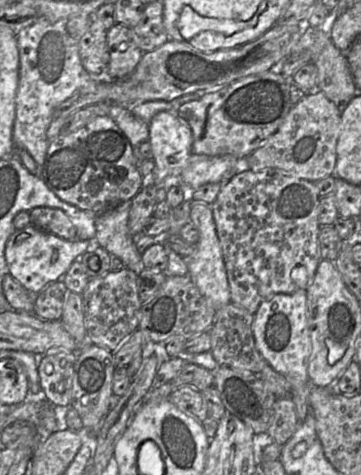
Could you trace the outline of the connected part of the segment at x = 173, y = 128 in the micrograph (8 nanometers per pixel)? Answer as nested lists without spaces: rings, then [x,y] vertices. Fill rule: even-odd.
[[[161,111],[157,113],[148,123],[149,139],[153,160],[156,167],[153,175],[145,176],[146,184],[160,187],[162,182],[169,176],[179,176],[182,170],[190,162],[193,142],[192,131],[188,124],[181,119],[177,113]]]

